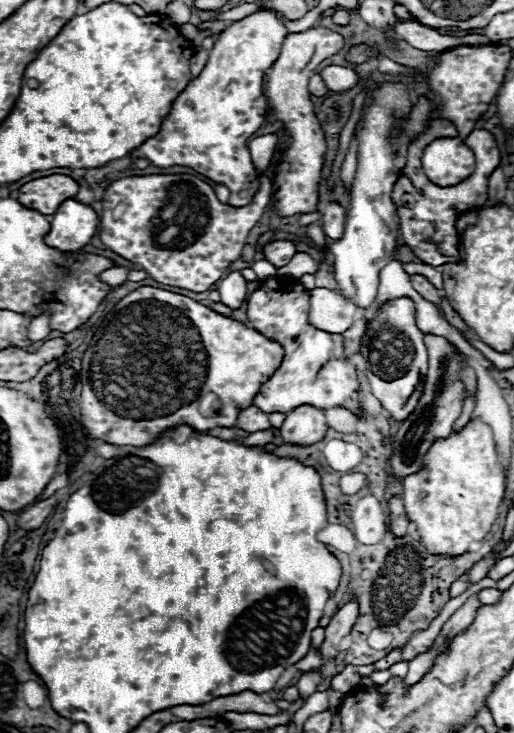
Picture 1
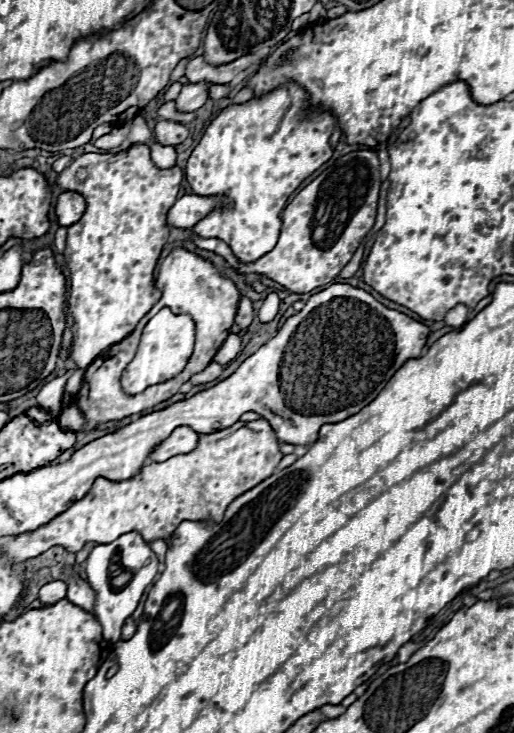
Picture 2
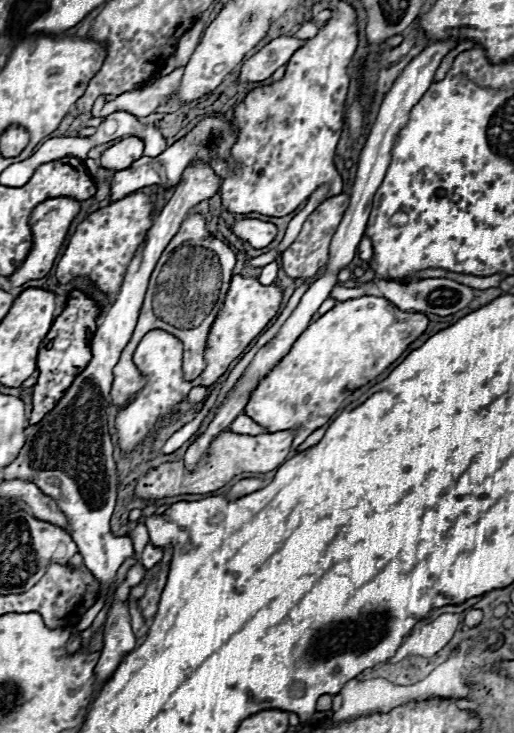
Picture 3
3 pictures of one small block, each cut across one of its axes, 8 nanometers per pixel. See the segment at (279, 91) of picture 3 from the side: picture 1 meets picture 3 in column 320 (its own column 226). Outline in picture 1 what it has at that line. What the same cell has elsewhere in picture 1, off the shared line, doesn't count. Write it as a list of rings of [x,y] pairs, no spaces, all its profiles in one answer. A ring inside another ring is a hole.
[[[264,8],[224,28],[210,50],[204,70],[178,94],[160,132],[130,156],[144,156],[160,168],[190,166],[212,182],[226,184],[230,188],[230,204],[248,204],[258,188],[258,172],[250,160],[246,140],[266,120],[268,102],[262,100],[262,82],[288,34],[282,20],[280,12]]]

